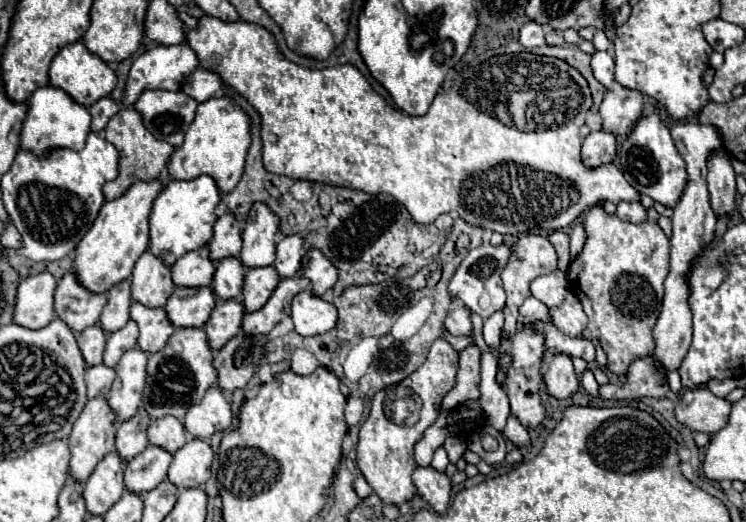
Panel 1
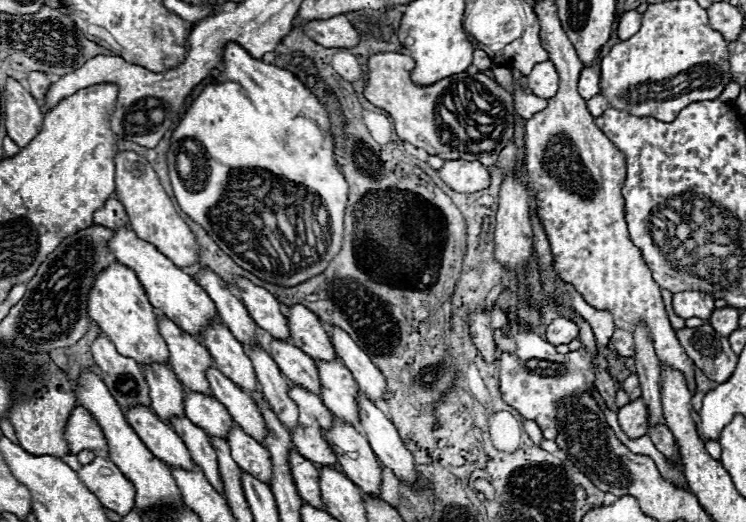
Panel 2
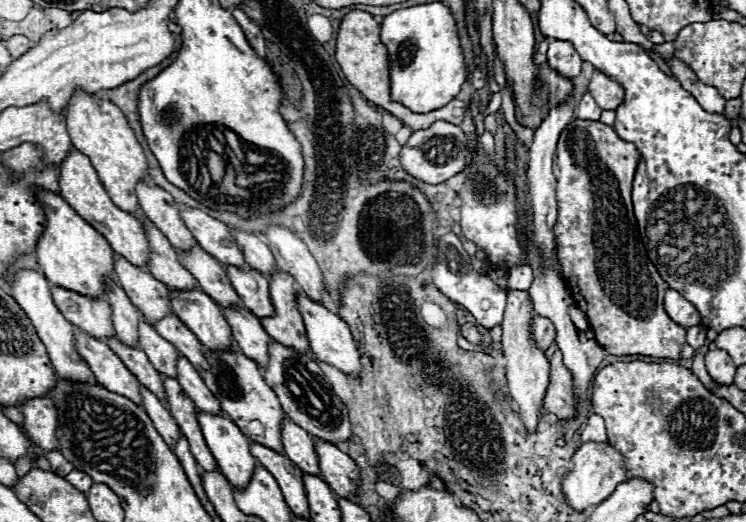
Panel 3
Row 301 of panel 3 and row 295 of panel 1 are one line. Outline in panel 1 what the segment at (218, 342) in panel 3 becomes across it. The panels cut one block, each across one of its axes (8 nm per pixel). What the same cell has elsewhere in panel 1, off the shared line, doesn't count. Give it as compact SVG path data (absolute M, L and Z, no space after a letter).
M210 286L176 288L164 310L174 328L202 328L210 318L216 300Z

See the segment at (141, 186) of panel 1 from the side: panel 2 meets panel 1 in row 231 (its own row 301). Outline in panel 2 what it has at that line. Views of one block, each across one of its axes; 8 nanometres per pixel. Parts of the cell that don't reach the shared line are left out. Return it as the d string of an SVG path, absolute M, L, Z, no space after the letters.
M114 262L104 272L100 272L88 296L88 314L102 328L104 336L112 340L122 356L128 356L142 366L168 362L170 354L164 338L158 332L158 314L148 302L140 280L130 268Z

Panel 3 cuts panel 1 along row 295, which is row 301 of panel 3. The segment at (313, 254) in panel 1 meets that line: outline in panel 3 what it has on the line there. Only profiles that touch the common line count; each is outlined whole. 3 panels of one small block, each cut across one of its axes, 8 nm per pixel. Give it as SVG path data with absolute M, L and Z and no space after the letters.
M270 226L266 232L266 240L278 268L282 272L288 272L312 300L322 302L322 292L326 288L324 276L304 242L294 232L282 226Z

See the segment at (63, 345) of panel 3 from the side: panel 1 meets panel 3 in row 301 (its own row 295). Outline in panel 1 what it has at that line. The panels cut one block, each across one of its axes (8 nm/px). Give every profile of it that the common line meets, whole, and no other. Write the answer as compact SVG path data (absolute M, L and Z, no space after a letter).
M48 272L24 278L16 292L16 306L12 316L14 322L30 330L48 326L48 322L54 318L54 288L56 280Z

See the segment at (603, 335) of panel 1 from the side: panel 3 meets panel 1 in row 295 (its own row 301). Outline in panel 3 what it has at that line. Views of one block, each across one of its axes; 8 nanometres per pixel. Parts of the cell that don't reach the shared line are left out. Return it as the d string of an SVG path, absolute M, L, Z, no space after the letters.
M594 120L570 122L560 138L554 158L556 176L556 202L558 220L554 224L556 254L566 276L566 284L578 304L588 316L590 328L594 330L596 342L614 356L656 356L656 358L682 358L682 346L686 344L686 330L668 318L664 312L664 292L668 284L660 278L654 266L646 264L646 250L640 248L640 234L632 212L632 180L636 174L640 154L634 144L618 138L612 126Z

